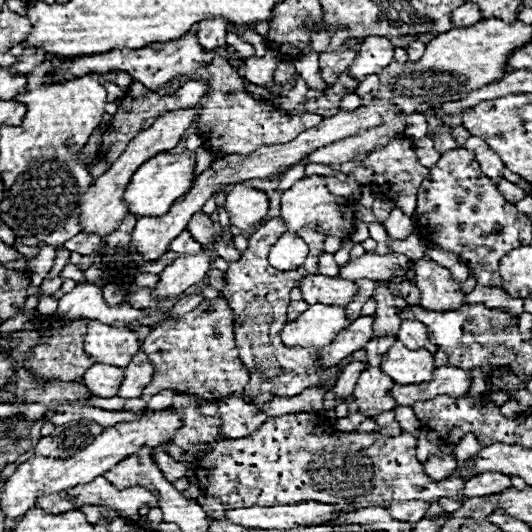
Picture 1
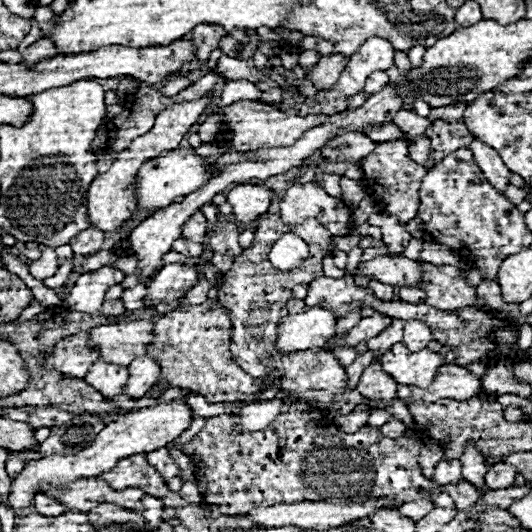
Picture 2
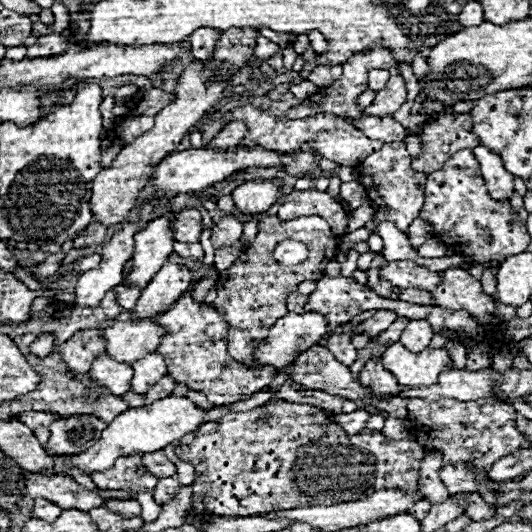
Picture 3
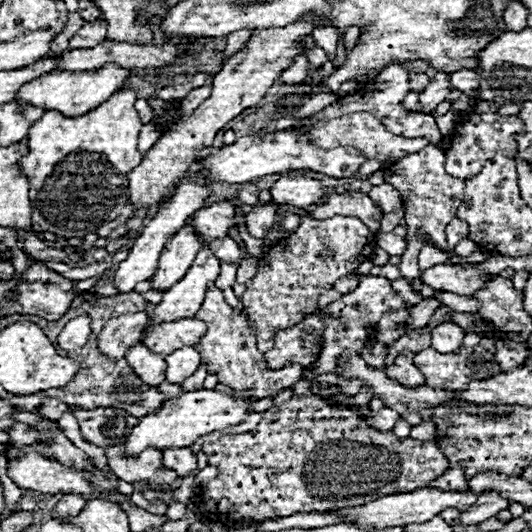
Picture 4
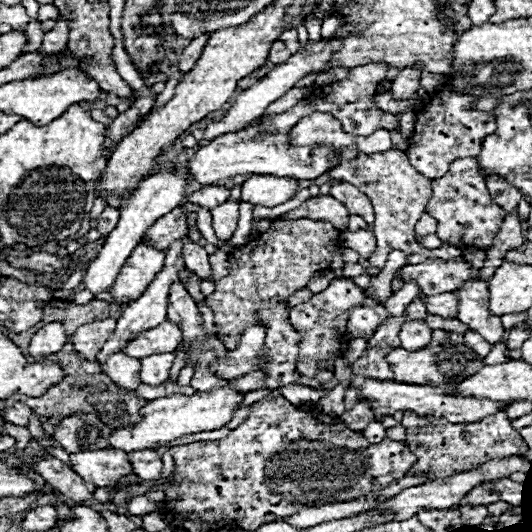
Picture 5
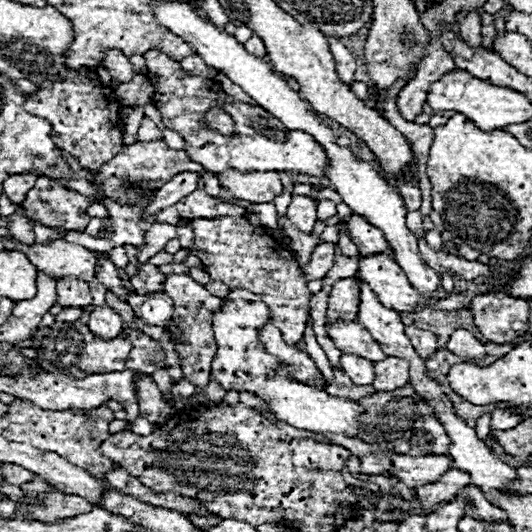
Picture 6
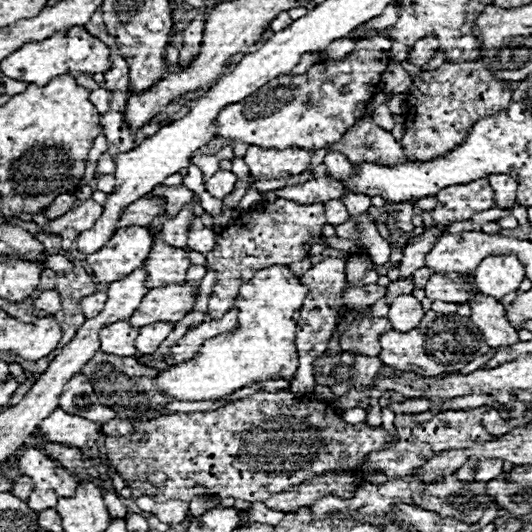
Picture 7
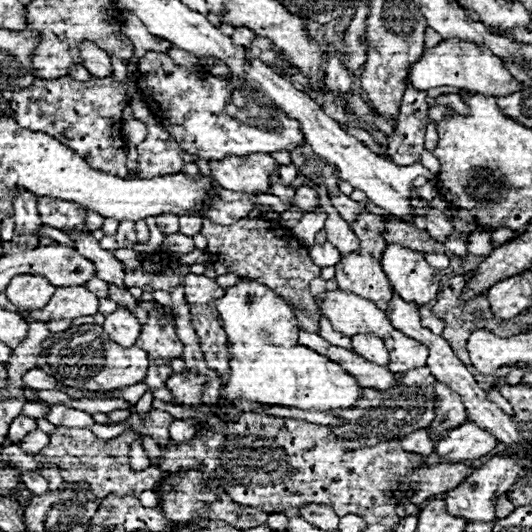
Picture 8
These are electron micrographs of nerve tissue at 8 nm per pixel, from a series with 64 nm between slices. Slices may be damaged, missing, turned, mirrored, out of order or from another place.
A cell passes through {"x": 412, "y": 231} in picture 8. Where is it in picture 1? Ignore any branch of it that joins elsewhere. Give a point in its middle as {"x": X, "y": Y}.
{"x": 201, "y": 228}

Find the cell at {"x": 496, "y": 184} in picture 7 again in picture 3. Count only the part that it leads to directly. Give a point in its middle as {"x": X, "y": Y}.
{"x": 500, "y": 184}

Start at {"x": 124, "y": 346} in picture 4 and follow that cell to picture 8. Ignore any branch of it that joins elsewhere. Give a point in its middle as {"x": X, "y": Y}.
{"x": 429, "y": 321}

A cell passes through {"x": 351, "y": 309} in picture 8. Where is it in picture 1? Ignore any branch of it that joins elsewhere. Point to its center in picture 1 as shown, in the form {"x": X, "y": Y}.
{"x": 110, "y": 345}

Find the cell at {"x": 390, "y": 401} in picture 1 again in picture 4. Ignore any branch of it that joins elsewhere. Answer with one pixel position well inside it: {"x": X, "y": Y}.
{"x": 403, "y": 370}

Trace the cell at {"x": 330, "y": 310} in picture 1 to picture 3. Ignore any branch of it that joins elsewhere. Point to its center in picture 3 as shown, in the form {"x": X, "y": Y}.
{"x": 292, "y": 334}

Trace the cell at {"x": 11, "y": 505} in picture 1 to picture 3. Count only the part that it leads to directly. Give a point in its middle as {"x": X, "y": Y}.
{"x": 149, "y": 429}

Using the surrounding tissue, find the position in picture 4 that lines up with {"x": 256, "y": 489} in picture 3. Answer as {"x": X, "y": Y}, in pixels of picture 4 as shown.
{"x": 282, "y": 487}

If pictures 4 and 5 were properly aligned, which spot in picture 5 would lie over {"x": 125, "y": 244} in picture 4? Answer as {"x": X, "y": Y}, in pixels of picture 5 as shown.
{"x": 92, "y": 251}

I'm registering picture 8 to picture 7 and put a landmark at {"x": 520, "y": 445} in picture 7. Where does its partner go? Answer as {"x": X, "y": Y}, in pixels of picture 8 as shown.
{"x": 8, "y": 461}

